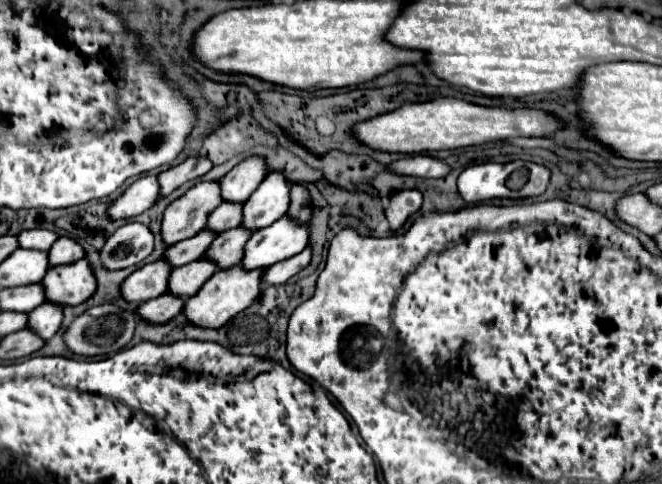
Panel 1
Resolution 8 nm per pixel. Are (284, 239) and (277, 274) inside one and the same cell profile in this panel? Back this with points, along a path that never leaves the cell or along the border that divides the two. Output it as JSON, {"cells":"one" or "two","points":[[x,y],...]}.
{"cells":"two","points":[[264,270],[273,266],[273,264],[277,264],[277,262],[282,262],[287,260],[287,258],[296,256],[308,247]]}

